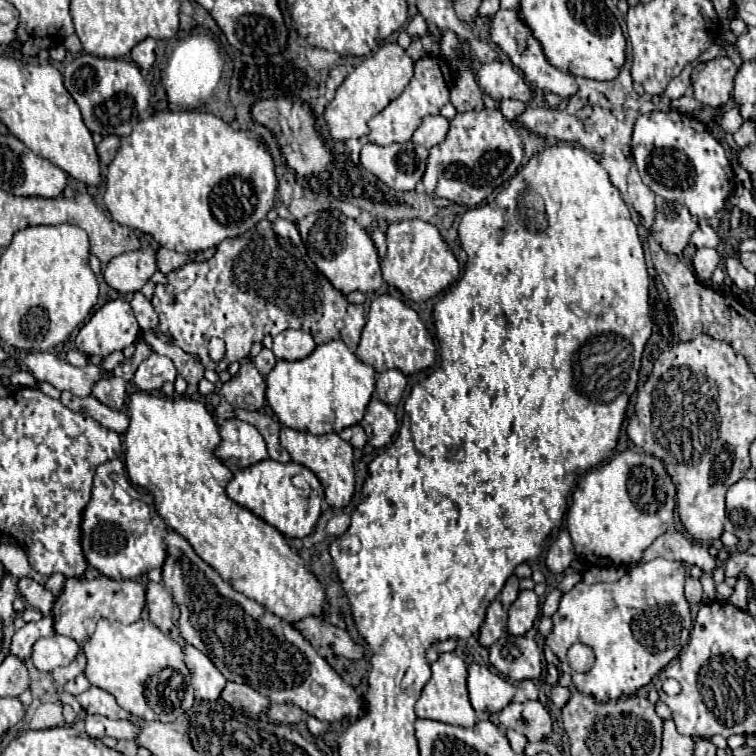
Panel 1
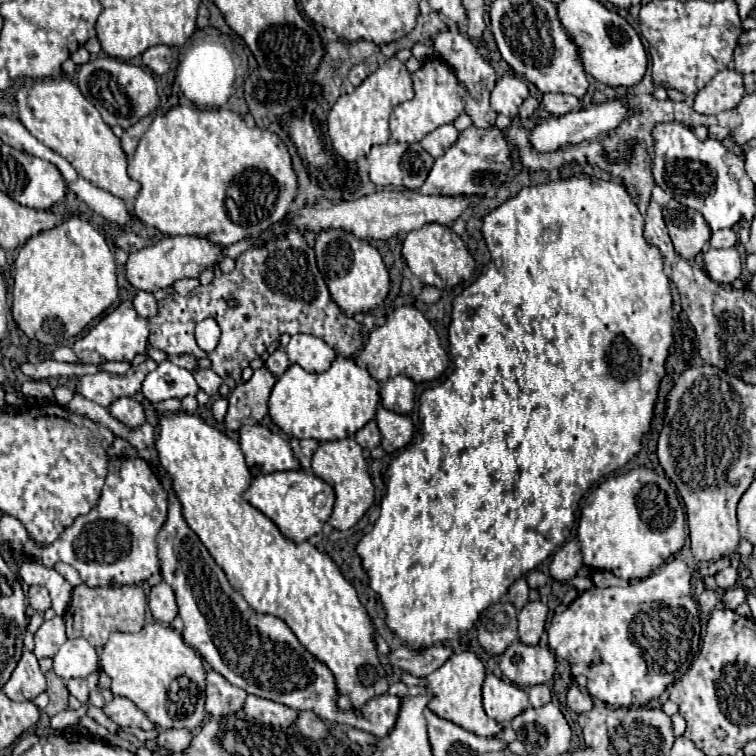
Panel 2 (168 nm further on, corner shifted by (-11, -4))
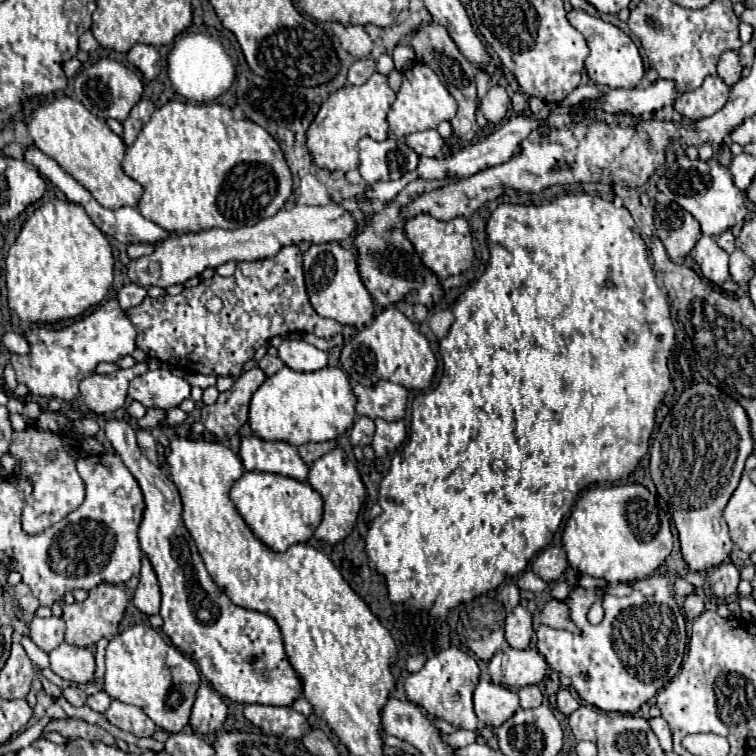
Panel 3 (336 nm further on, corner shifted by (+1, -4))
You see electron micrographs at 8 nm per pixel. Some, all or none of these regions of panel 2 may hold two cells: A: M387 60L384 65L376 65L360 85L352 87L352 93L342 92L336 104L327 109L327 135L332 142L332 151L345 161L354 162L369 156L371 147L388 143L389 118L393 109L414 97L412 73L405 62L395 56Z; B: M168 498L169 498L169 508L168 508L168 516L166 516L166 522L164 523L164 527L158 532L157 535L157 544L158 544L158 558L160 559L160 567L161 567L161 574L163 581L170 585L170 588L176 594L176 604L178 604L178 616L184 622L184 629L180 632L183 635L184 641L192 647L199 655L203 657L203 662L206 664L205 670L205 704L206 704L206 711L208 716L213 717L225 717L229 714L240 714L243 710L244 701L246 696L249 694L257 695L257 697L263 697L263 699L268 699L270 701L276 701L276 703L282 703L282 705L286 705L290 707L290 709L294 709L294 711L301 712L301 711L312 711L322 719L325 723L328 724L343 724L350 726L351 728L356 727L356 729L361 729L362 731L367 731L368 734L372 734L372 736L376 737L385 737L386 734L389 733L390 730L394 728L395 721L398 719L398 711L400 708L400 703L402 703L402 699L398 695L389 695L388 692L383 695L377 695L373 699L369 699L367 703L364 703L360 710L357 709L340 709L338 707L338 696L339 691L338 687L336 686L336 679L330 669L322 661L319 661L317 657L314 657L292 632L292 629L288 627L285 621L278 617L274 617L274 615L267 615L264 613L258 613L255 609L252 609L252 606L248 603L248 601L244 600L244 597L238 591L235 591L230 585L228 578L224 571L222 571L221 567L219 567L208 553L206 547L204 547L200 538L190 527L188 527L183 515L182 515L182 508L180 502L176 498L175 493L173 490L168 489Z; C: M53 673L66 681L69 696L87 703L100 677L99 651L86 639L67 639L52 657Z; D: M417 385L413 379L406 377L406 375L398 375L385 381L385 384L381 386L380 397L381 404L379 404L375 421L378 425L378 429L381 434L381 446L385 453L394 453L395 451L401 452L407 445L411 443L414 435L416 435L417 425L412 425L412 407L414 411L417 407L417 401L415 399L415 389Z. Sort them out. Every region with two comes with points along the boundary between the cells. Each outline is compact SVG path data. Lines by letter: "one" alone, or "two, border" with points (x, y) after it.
A: one
B: two, border (206, 667), (213, 668), (233, 684), (249, 693)
C: two, border (99, 669), (90, 672), (86, 676), (72, 677), (65, 680)
D: two, border (381, 404), (394, 412), (411, 415)

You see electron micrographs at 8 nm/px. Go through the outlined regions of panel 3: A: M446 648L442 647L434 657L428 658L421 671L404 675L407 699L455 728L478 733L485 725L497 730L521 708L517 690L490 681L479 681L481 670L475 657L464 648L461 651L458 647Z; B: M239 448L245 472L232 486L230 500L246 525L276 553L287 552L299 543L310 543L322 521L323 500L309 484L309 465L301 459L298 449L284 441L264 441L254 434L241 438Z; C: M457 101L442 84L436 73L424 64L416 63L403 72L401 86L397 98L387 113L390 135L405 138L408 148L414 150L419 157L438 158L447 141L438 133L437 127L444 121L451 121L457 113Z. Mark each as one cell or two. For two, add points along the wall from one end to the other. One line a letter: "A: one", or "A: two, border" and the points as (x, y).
A: two, border (479, 681), (472, 693), (472, 705), (475, 716), (481, 725)
B: two, border (245, 471), (260, 470), (274, 472), (308, 483)
C: two, border (436, 129), (427, 128), (411, 132), (405, 138)

